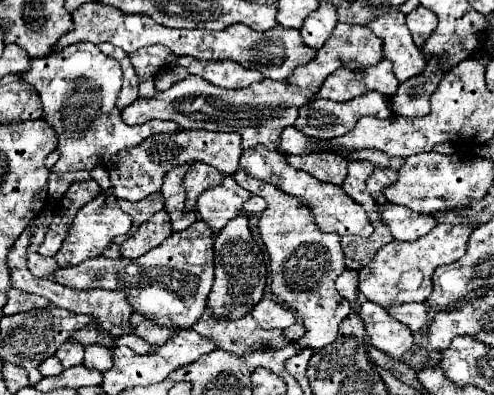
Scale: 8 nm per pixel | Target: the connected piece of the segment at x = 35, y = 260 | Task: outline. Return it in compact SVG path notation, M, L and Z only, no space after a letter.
M28 247L28 269L40 279L52 279L52 273L58 269L58 265L52 257L42 257L38 247Z

